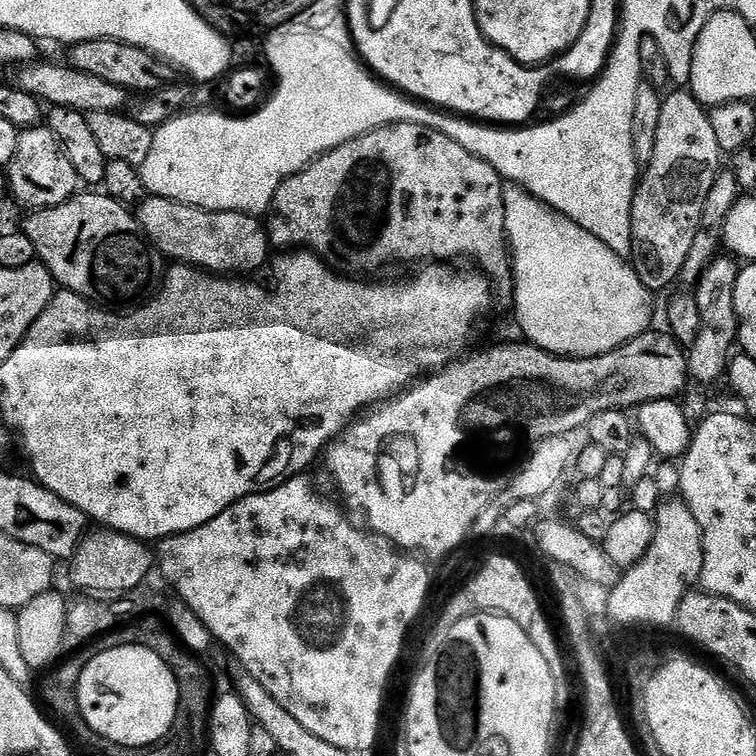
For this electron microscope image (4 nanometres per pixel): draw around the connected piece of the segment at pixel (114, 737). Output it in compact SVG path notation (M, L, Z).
M123 644L114 650L100 650L93 655L86 670L82 670L82 678L76 687L76 705L79 706L80 712L84 715L84 721L102 738L115 744L121 744L123 748L147 748L149 744L157 744L158 741L163 740L172 728L172 724L176 720L176 713L180 710L180 691L178 690L176 675L170 670L170 666L166 666L166 662L162 662L162 658L158 658L158 654L154 654L154 650L144 648L141 644Z

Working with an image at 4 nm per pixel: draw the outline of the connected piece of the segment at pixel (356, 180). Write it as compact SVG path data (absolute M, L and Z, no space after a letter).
M387 124L381 128L376 128L372 132L368 132L365 136L359 136L354 138L350 142L346 142L342 146L338 146L334 150L324 153L323 156L319 156L318 159L313 160L311 164L308 164L298 174L294 174L290 178L286 178L278 186L278 190L274 194L274 198L270 201L270 207L267 209L266 216L266 231L268 233L268 239L271 247L276 250L307 250L313 252L315 256L320 257L329 268L341 273L347 274L352 278L372 278L379 268L384 268L387 264L416 264L415 266L423 265L425 262L452 262L448 260L477 260L479 271L483 275L487 276L489 281L494 285L495 291L511 293L514 288L513 280L514 273L512 271L512 257L510 255L510 249L508 246L508 235L504 227L506 226L506 210L504 209L504 203L502 202L502 194L504 193L504 185L506 181L504 177L498 174L498 170L494 170L494 166L490 166L490 162L486 162L482 158L478 158L474 154L470 154L470 150L466 150L466 146L462 146L458 142L454 142L454 138L447 131L439 132L434 130L430 126L418 126L417 124Z

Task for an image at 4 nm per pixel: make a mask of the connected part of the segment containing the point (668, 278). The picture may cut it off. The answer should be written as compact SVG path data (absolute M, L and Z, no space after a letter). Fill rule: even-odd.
M669 91L662 99L662 119L658 121L654 158L650 158L639 177L632 207L630 263L635 268L638 278L642 278L644 285L654 294L660 294L663 288L671 289L671 284L675 285L679 281L682 262L686 262L686 254L690 254L694 234L698 234L698 226L702 222L702 206L706 206L706 194L710 194L710 186L714 186L717 174L722 171L722 153L718 146L718 138L714 135L714 126L710 126L709 109L698 103L691 91L674 91L678 92Z

